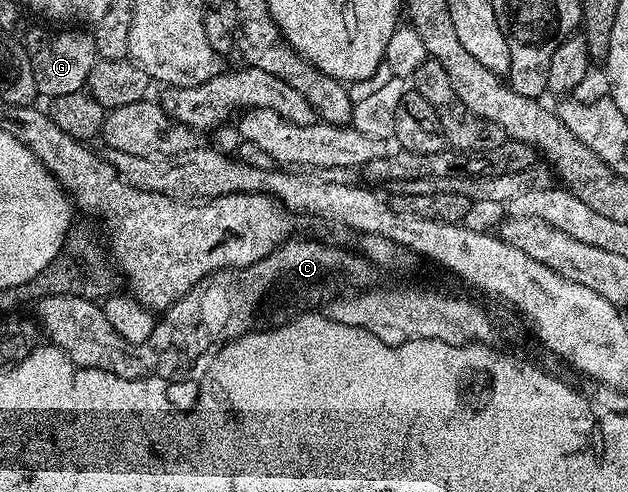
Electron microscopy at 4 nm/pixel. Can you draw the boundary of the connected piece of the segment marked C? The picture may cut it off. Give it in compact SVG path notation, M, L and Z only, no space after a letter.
M290 237L282 247L277 247L270 255L263 257L263 261L259 261L255 265L217 271L214 275L210 275L196 293L185 295L179 301L172 303L166 311L160 312L148 345L123 341L123 337L119 337L119 333L115 333L111 321L107 321L101 303L83 297L52 295L38 299L35 304L35 310L37 310L35 319L44 338L46 335L49 338L46 340L52 346L59 348L76 367L99 369L117 375L120 379L139 379L147 373L147 365L154 360L156 351L176 349L176 351L185 353L187 358L200 360L205 357L203 355L207 354L206 356L208 356L214 349L220 348L232 339L248 335L250 331L280 327L281 324L289 322L298 313L320 308L342 290L341 279L347 278L349 274L353 274L357 279L364 277L367 263L360 254L354 253L352 250L350 250L351 252L344 251L341 247L332 247L329 243L320 243L317 239L297 238Z

